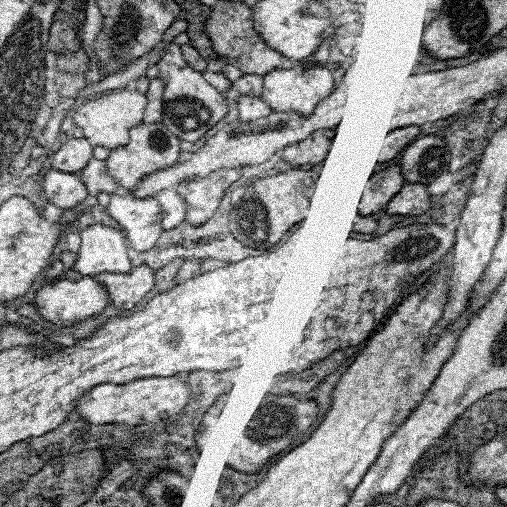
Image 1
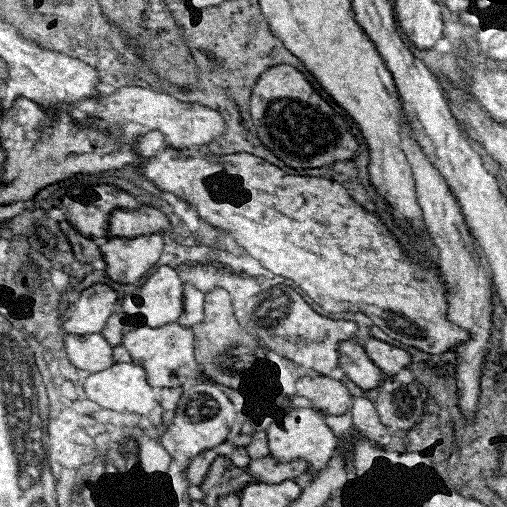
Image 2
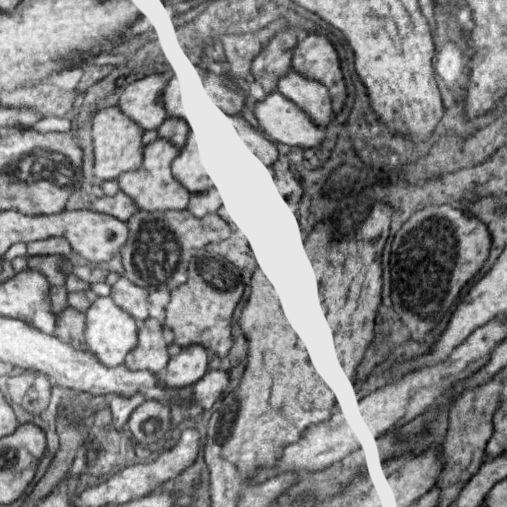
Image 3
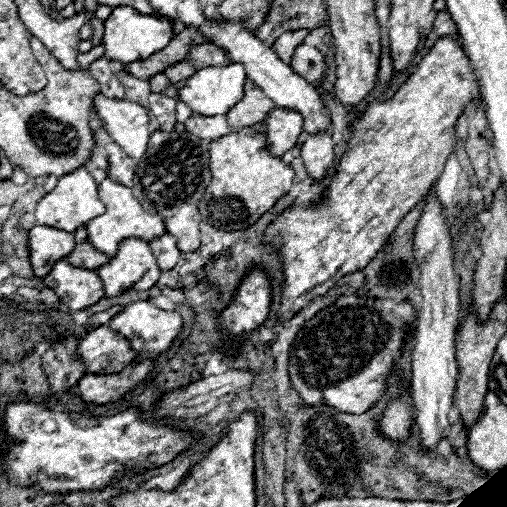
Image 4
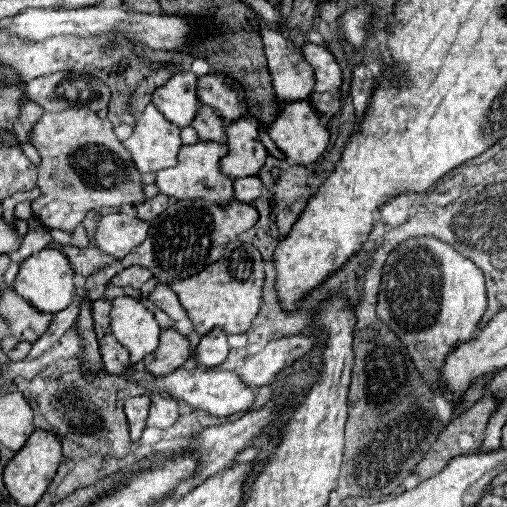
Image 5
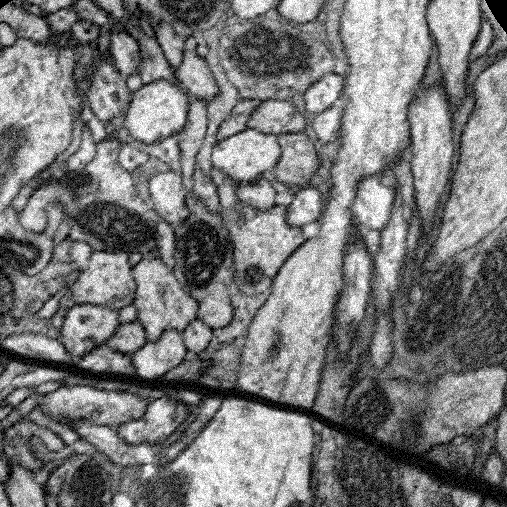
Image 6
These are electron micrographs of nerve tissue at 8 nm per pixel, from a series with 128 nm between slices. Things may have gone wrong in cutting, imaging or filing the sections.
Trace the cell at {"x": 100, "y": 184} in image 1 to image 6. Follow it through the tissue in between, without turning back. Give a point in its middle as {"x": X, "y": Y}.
{"x": 128, "y": 336}

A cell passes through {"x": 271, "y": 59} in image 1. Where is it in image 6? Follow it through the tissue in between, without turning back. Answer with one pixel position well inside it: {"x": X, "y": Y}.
{"x": 283, "y": 116}

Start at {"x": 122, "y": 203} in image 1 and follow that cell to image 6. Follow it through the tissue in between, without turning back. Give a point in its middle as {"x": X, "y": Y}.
{"x": 150, "y": 361}

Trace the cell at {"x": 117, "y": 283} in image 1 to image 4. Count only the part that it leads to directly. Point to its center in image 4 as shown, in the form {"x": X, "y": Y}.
{"x": 102, "y": 349}

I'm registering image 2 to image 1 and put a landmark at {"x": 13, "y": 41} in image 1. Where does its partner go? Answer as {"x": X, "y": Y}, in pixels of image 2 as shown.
{"x": 15, "y": 458}

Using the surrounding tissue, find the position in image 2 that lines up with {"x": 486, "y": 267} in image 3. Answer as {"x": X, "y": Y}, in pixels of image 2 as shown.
{"x": 322, "y": 70}

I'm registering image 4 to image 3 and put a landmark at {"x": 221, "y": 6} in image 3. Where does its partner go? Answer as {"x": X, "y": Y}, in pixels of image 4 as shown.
{"x": 2, "y": 336}

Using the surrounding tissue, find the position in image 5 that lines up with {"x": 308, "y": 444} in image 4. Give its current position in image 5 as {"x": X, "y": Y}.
{"x": 478, "y": 200}

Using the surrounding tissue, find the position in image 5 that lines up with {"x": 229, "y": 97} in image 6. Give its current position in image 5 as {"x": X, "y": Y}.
{"x": 83, "y": 343}

